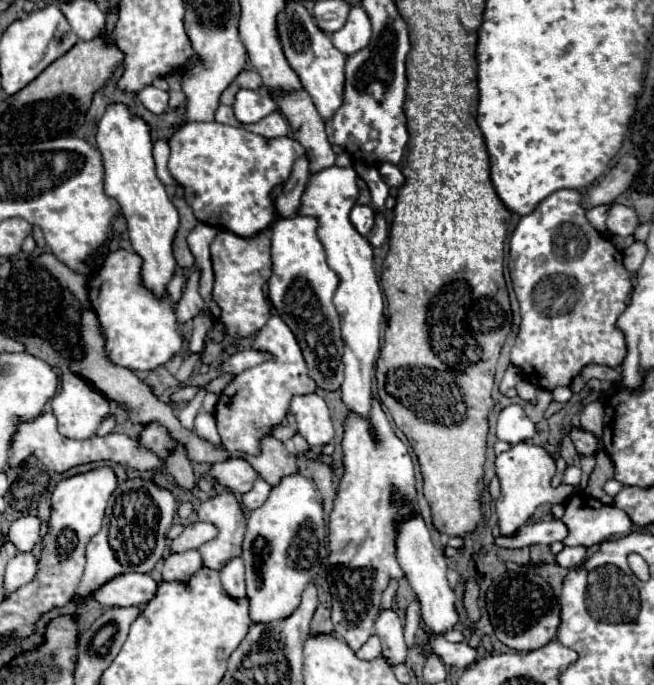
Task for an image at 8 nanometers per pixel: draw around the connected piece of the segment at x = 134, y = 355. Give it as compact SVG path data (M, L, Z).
M125 249L111 251L105 257L99 271L89 279L87 287L89 287L91 307L95 309L95 315L99 317L101 333L103 333L103 339L105 339L107 359L113 365L127 367L131 371L151 371L151 369L167 363L181 349L183 339L181 339L181 333L179 333L179 327L177 327L177 321L175 321L175 313L171 311L167 295L163 299L157 299L157 297L151 295L151 291L143 289L139 269L141 269L141 259L139 259L137 253L125 251Z

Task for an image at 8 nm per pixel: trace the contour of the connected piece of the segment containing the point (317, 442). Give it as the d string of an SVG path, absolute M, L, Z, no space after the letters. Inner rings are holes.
M295 395L291 399L291 415L297 421L297 431L311 447L323 447L333 439L333 423L327 403L317 395Z

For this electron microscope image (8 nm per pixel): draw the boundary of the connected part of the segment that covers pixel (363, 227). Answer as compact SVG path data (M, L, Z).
M355 205L355 207L351 209L351 215L349 215L353 227L355 227L363 237L371 231L371 227L373 227L373 217L375 217L375 213L373 213L373 209L371 209L369 205Z

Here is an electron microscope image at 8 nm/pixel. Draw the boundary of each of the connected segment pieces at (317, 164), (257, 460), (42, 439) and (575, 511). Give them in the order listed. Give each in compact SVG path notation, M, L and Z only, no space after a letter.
M301 89L291 95L279 95L275 103L287 117L293 137L305 149L305 155L309 159L309 173L315 175L331 167L335 163L335 153L331 151L331 143L327 141L323 119L319 117L307 91Z
M265 435L261 439L261 453L259 455L245 455L251 467L259 473L263 481L269 485L277 485L283 475L297 473L295 455L291 455L281 441L273 435Z
M39 413L35 419L31 421L21 421L17 425L17 431L11 439L11 453L9 453L9 467L17 469L29 455L35 455L47 469L63 473L75 465L81 463L91 463L91 461L115 461L115 463L123 463L127 467L139 469L143 471L151 471L161 467L161 461L155 453L151 453L149 449L141 447L137 439L131 439L127 435L117 435L117 433L109 433L105 437L91 437L91 439L83 439L83 441L73 441L67 439L63 435L57 433L57 421L53 413Z
M575 493L565 503L565 513L561 519L567 525L565 545L593 547L605 539L605 535L627 535L631 531L629 515L613 505L603 505L601 501Z

